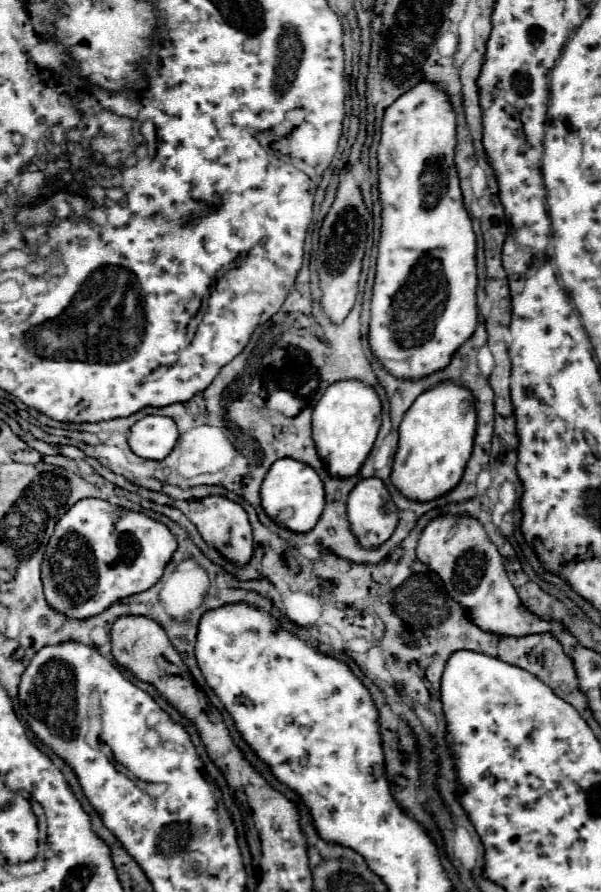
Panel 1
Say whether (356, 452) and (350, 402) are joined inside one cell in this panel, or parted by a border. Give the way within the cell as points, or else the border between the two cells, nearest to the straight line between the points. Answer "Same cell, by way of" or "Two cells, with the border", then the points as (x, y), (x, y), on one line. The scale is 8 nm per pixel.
Same cell, by way of (354, 427)

